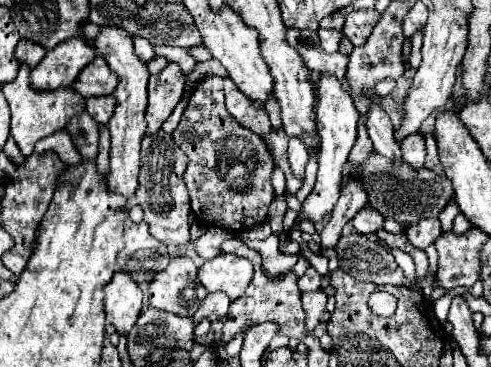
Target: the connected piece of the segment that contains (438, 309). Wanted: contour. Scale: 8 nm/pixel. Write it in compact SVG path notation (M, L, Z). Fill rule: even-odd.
M458 287L457 289L448 291L443 297L432 303L432 308L435 317L441 324L445 323L448 320L447 318L448 311L450 308L450 301L453 299L453 297L457 294L467 293L469 293L469 288Z

